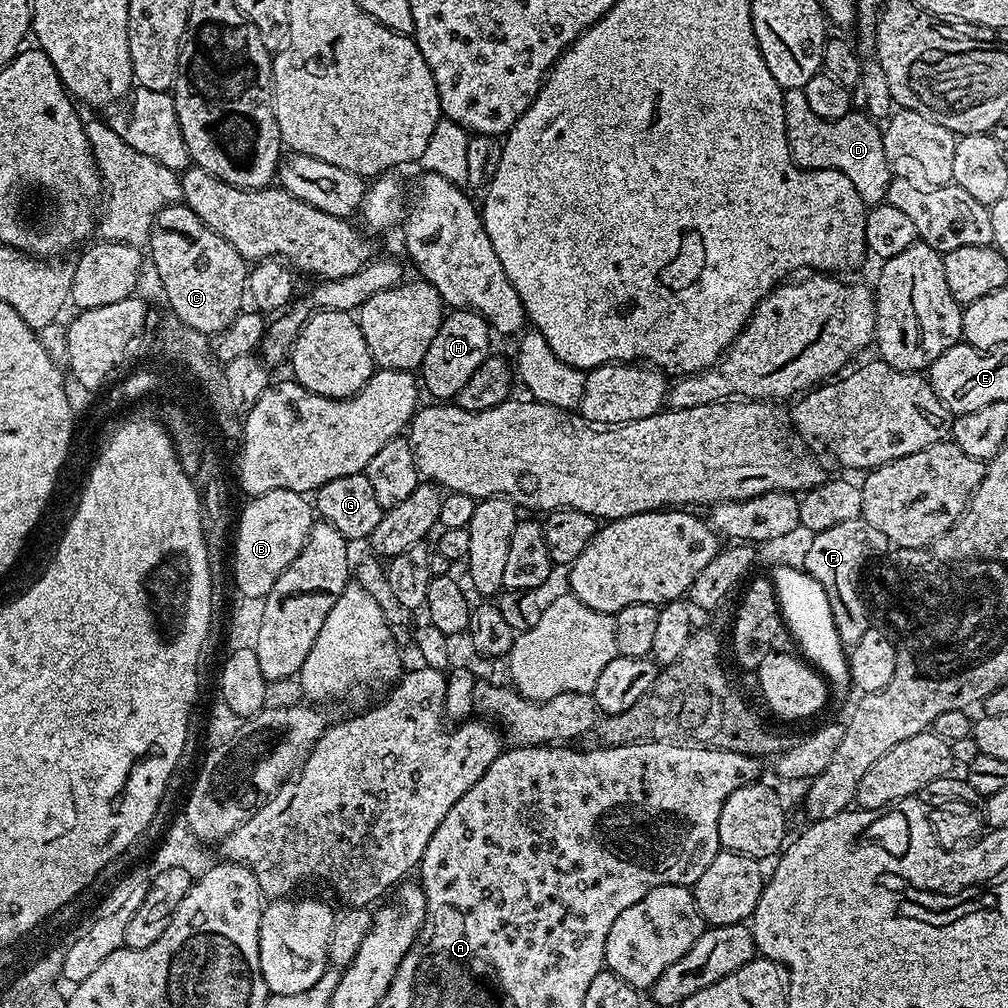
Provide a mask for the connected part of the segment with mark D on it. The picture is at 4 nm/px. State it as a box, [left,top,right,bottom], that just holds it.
[784,88,894,206]

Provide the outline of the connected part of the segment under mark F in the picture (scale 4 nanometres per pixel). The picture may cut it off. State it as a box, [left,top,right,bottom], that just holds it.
[802,518,890,645]

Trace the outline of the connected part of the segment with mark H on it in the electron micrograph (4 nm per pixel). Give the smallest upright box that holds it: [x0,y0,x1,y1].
[418,311,490,402]

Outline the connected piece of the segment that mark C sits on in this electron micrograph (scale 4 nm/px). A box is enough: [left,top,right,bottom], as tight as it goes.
[146,202,249,334]

